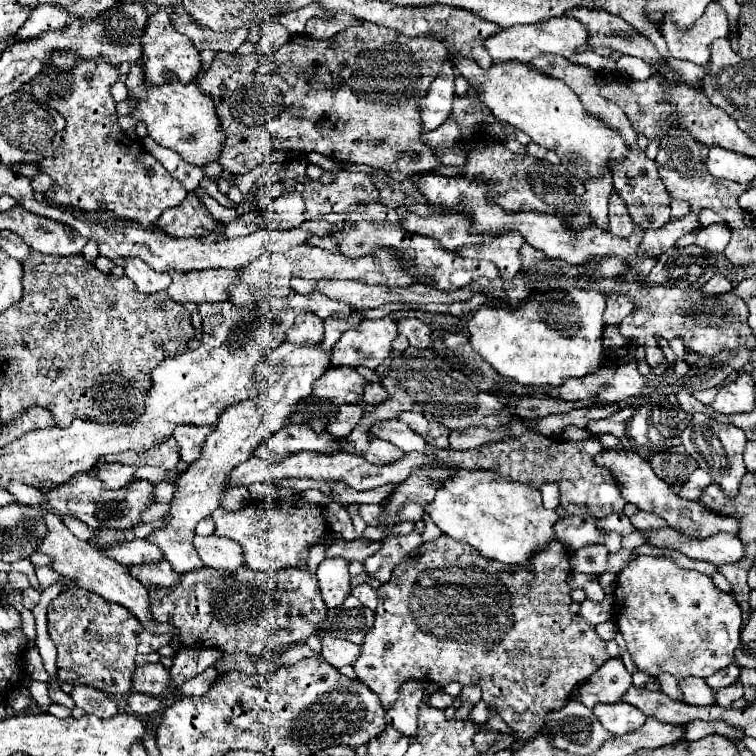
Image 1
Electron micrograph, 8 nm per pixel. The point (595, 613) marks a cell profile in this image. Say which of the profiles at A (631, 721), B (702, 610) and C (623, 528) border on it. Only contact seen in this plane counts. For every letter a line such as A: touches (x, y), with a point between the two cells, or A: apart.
A: apart
B: touches (612, 611)
C: apart

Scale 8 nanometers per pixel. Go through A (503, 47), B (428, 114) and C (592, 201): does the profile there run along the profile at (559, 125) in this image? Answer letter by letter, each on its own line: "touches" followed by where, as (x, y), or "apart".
A: touches (510, 60)
B: touches (452, 64)
C: touches (598, 174)

